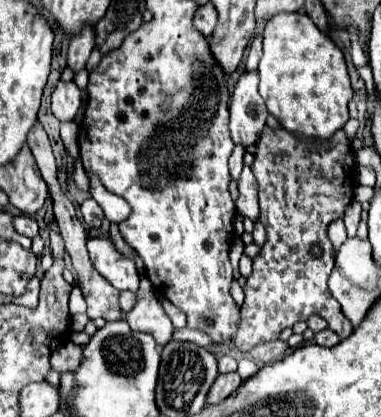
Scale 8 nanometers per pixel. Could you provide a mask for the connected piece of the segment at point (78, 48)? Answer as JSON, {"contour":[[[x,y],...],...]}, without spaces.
{"contour":[[[87,27],[87,31],[83,31],[83,35],[79,35],[79,39],[71,39],[67,65],[73,69],[73,73],[79,73],[81,69],[85,69],[93,47],[95,47],[93,27]]]}

